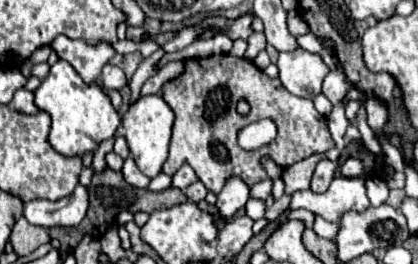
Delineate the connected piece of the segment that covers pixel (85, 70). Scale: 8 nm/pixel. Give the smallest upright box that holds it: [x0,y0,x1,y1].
[50,35,114,87]

